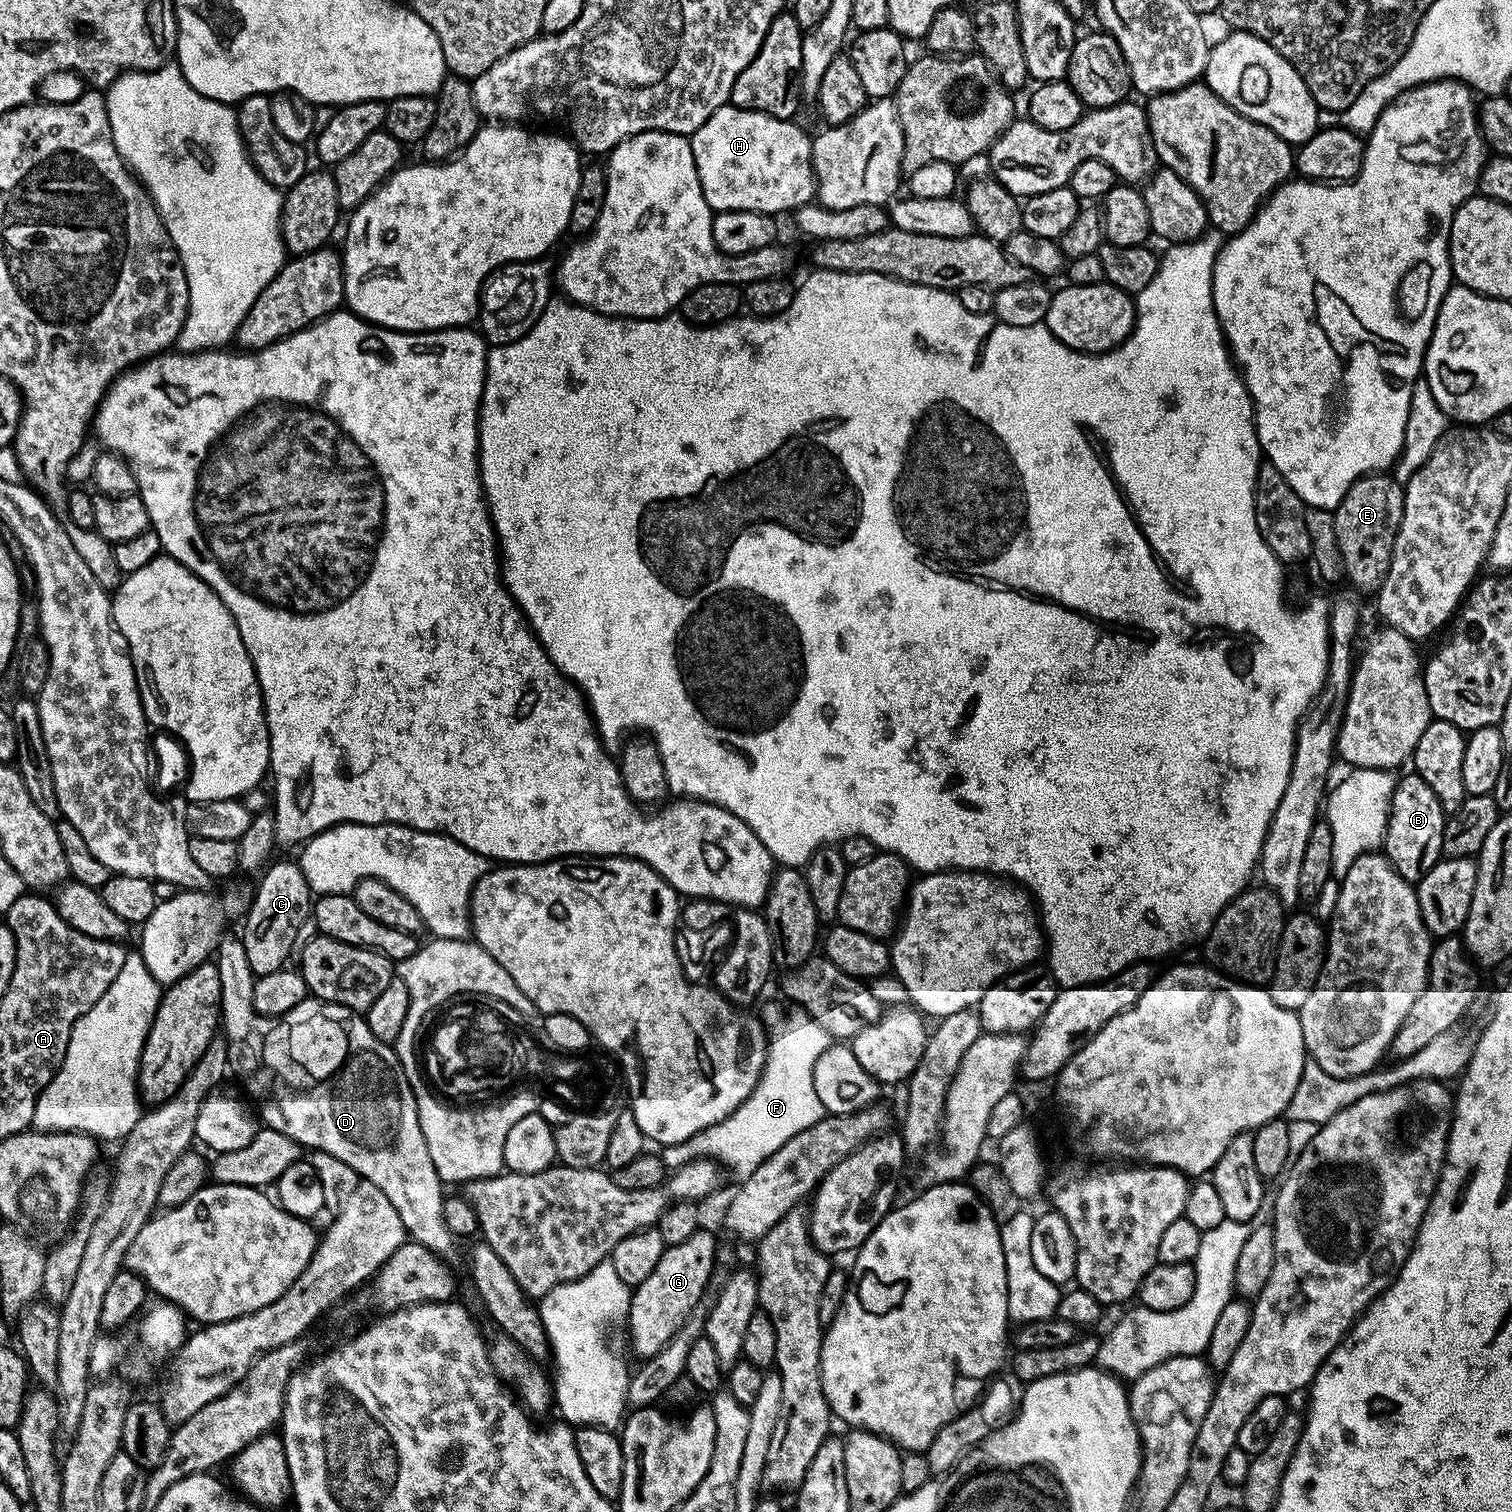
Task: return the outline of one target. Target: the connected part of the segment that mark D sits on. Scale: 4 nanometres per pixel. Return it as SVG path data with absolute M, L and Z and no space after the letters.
M242 950L223 952L221 951L215 957L214 963L218 970L218 978L222 978L220 1019L222 1021L222 1035L228 1041L228 1063L234 1076L236 1072L237 1078L244 1083L245 1090L256 1099L256 1104L260 1107L260 1110L258 1109L259 1119L267 1127L286 1134L292 1141L305 1149L325 1152L334 1158L338 1158L338 1162L346 1162L346 1166L353 1168L361 1180L370 1181L374 1186L378 1186L378 1190L382 1190L382 1194L386 1194L386 1198L390 1198L394 1210L398 1210L398 1218L402 1218L402 1226L405 1233L415 1243L426 1246L431 1252L437 1254L445 1254L444 1252L450 1251L452 1243L454 1243L454 1237L442 1218L442 1202L446 1192L446 1189L444 1189L445 1185L441 1181L438 1170L434 1170L434 1162L430 1162L430 1150L426 1150L426 1138L422 1134L422 1126L418 1122L416 1095L406 1078L403 1066L400 1065L400 1059L395 1047L378 1042L378 1038L374 1038L374 1034L370 1034L368 1021L361 1013L351 1012L346 1006L327 1004L325 1000L309 998L298 1002L298 1006L294 1006L294 1010L286 1010L286 1014L281 1016L261 1016L259 1010L254 1006L256 976L253 973L250 962L246 958L246 954Z

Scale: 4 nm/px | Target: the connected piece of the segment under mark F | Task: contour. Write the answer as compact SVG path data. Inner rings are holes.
M795 1006L784 1007L788 1008L759 1009L760 1023L767 1033L768 1053L760 1080L753 1092L724 1121L694 1134L681 1144L667 1145L662 1152L665 1169L675 1170L692 1160L707 1158L719 1162L727 1171L729 1168L737 1178L749 1176L754 1174L754 1170L758 1170L758 1166L762 1166L762 1162L766 1162L766 1158L770 1158L770 1154L774 1154L774 1150L778 1150L778 1146L782 1146L782 1142L790 1142L790 1138L806 1130L806 1126L814 1126L814 1122L826 1115L814 1090L814 1062L818 1062L818 1054L822 1054L826 1046L826 1033L822 1026L818 1026L818 1022L809 1020L806 1010Z

